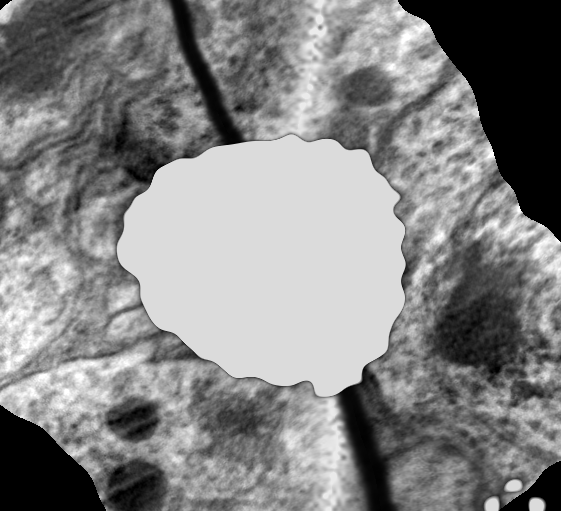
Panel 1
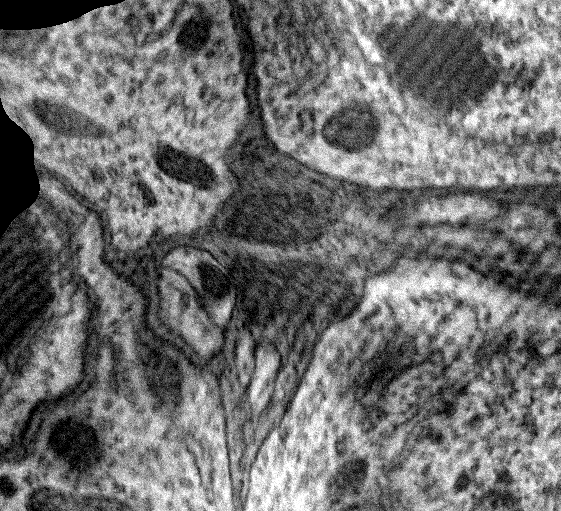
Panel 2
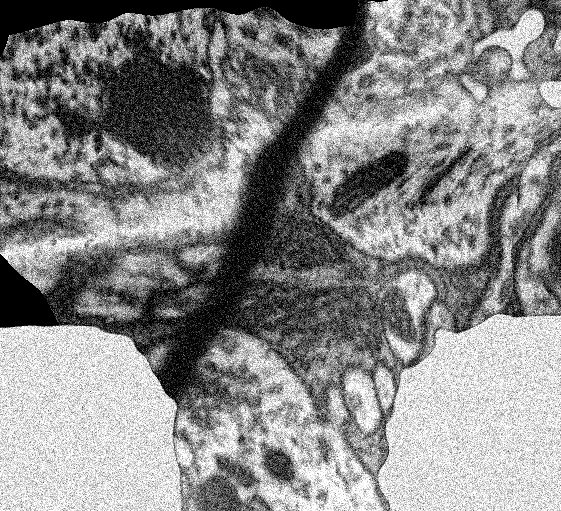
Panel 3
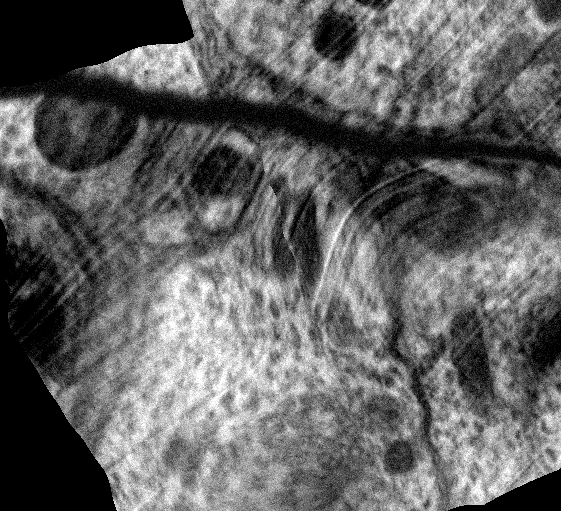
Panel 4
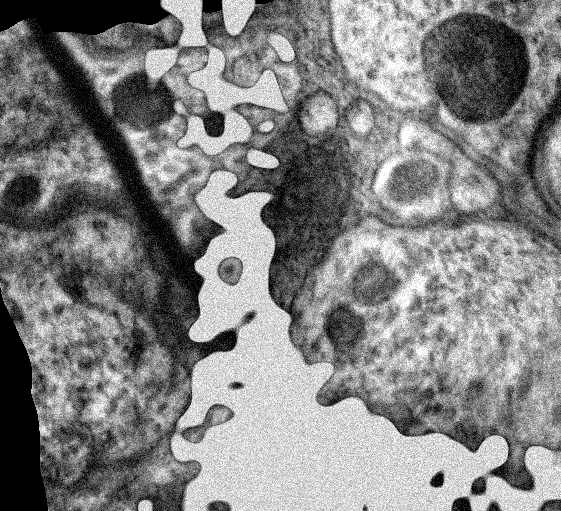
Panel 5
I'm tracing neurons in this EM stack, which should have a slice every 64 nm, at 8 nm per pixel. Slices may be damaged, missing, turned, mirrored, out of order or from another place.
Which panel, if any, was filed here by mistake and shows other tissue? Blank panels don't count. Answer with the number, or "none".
none

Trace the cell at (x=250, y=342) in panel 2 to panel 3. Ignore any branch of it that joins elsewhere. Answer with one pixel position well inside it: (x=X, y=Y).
(x=385, y=384)

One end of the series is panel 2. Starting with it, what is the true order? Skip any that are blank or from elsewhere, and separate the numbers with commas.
2, 3, 1, 4, 5

